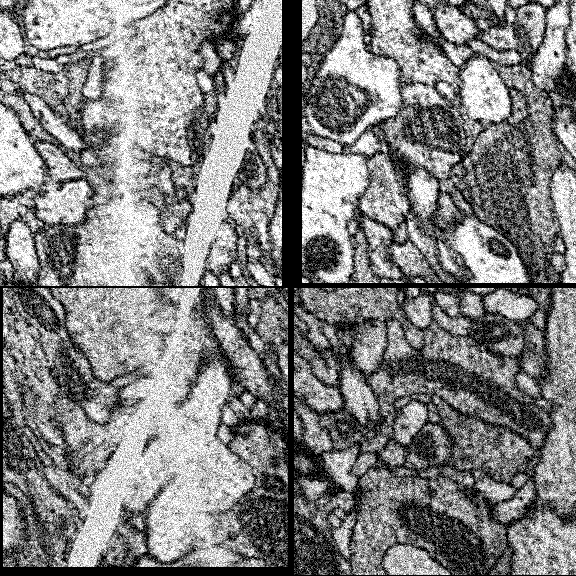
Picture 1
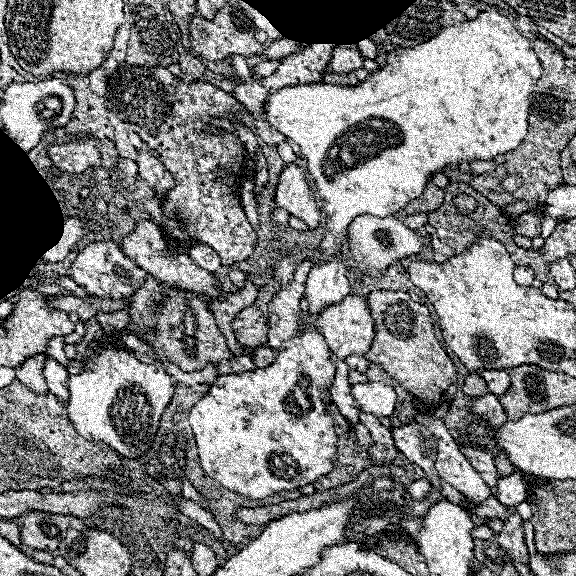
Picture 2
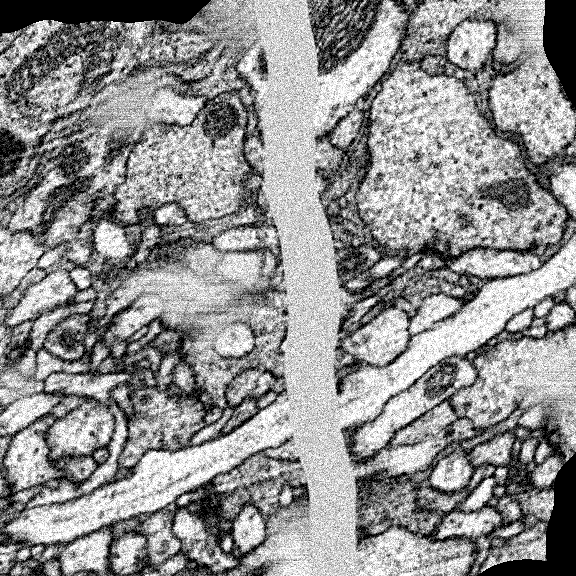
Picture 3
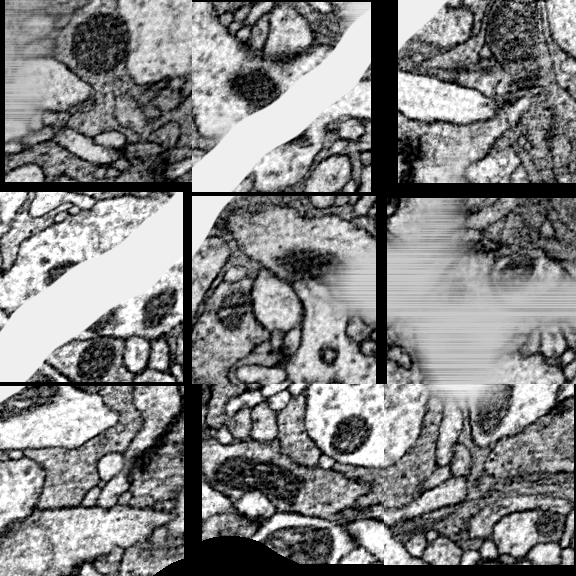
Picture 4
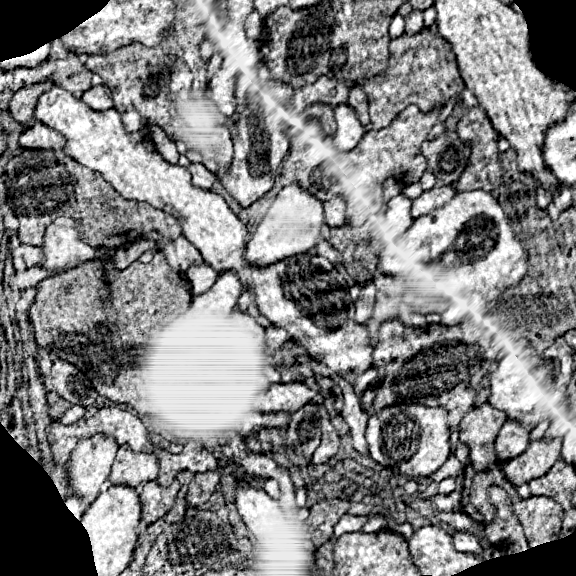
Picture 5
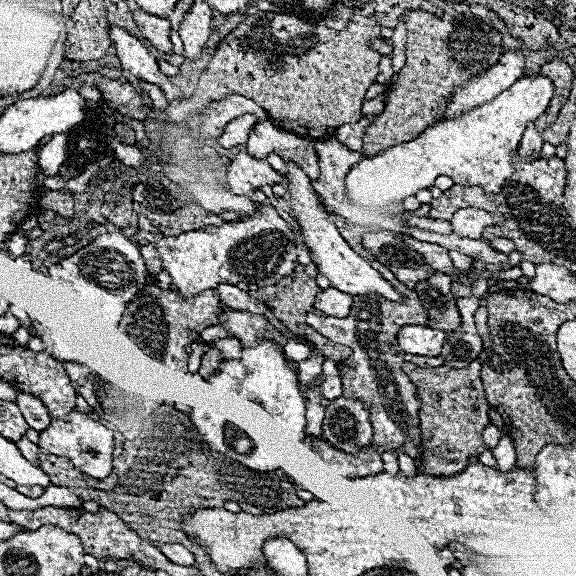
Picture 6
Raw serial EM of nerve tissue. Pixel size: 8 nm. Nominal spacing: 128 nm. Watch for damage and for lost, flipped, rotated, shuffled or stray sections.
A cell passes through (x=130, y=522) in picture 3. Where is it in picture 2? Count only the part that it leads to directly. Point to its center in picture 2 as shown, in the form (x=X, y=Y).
(x=404, y=344)

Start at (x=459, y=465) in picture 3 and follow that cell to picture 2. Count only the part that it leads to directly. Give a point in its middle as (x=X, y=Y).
(x=116, y=400)

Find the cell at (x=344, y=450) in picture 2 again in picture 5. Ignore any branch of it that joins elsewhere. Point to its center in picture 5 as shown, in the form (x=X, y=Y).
(x=485, y=174)

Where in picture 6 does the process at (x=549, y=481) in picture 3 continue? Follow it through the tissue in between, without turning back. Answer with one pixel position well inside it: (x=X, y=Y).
(x=102, y=533)

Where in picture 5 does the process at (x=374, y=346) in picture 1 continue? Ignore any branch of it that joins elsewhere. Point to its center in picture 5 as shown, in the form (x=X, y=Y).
(x=335, y=209)

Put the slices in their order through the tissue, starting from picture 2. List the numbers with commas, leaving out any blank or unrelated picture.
2, 4, 5, 6, 1, 3

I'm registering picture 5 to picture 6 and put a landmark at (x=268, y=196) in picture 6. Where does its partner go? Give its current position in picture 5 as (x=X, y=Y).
(x=265, y=308)

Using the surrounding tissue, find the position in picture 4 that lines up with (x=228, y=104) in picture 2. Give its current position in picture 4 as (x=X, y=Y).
(x=438, y=76)

